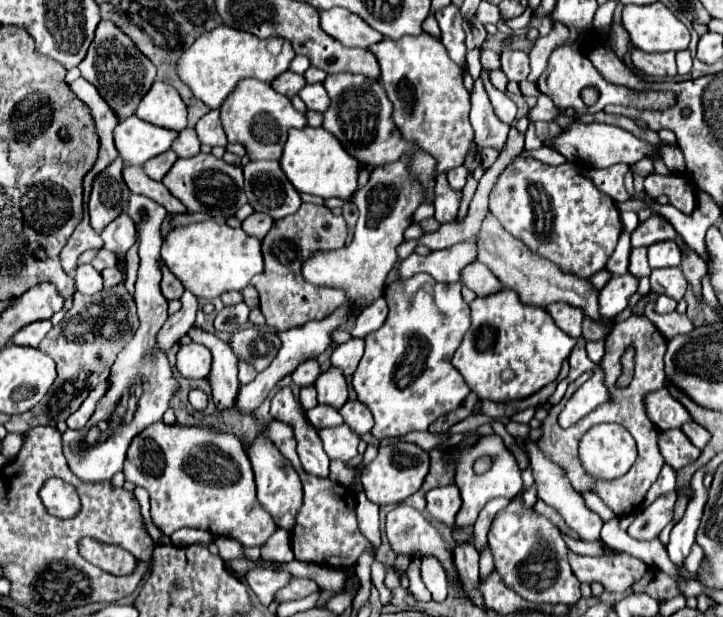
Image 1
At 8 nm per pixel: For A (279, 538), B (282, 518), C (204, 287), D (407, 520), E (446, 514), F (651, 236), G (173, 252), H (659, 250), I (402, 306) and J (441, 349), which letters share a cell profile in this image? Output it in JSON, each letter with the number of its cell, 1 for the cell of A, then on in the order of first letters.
{"A":1,"B":2,"C":3,"D":4,"E":5,"F":6,"G":3,"H":7,"I":8,"J":8}

